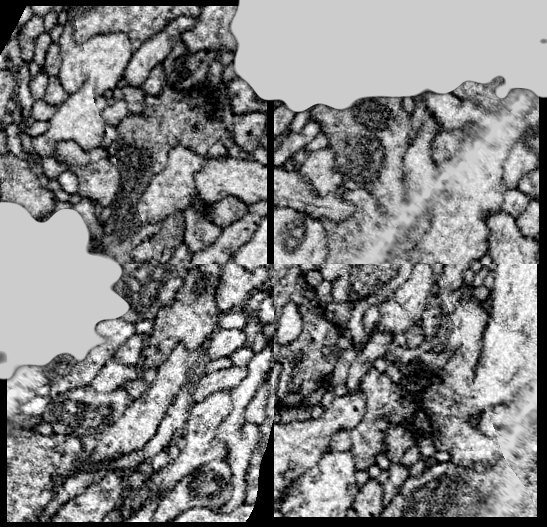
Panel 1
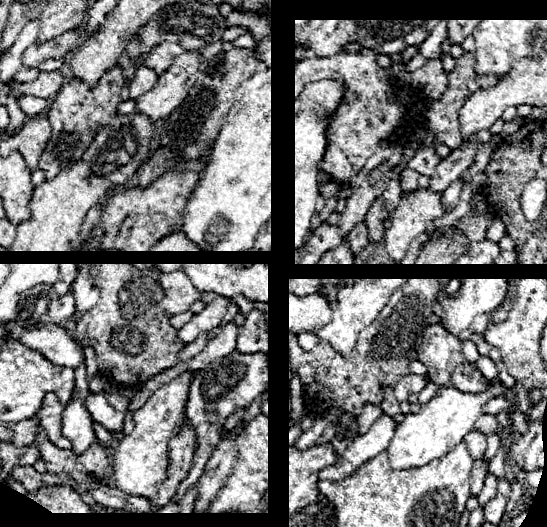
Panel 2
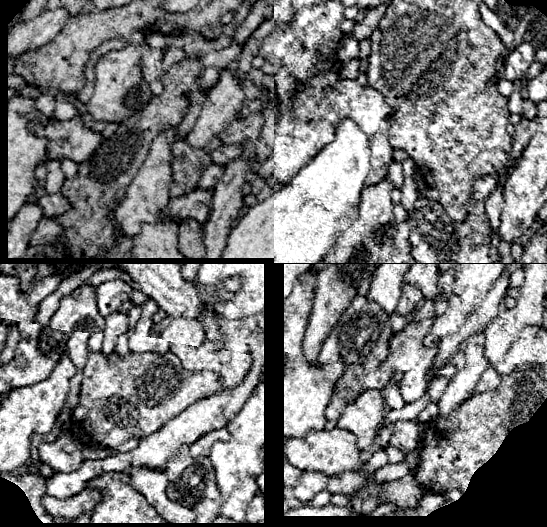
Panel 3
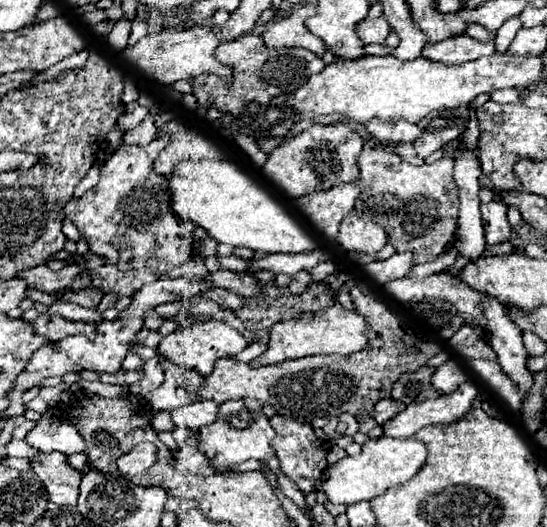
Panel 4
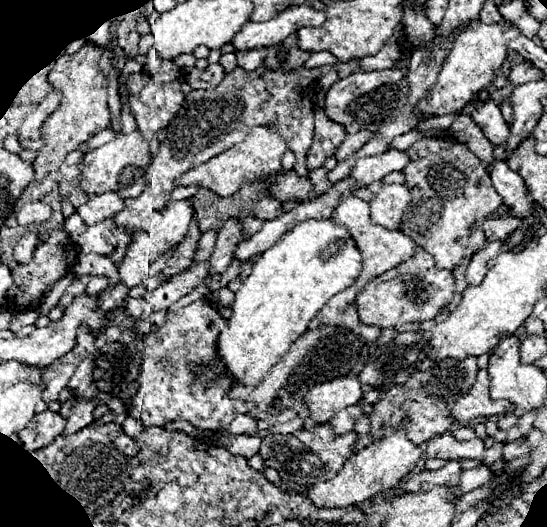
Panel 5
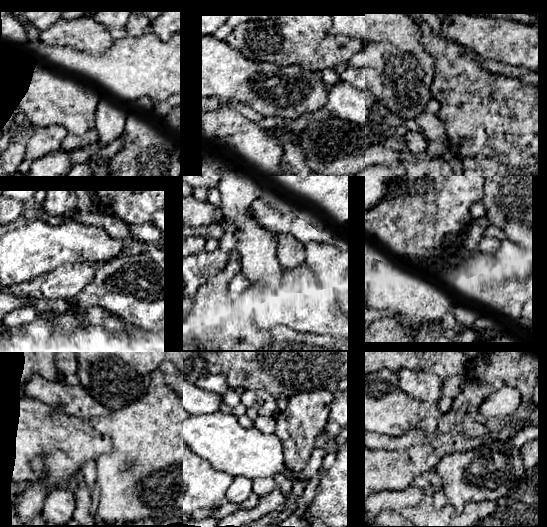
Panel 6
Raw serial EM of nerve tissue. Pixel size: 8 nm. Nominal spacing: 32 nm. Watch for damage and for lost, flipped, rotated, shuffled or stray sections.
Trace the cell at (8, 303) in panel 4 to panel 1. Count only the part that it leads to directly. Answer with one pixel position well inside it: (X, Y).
(368, 502)

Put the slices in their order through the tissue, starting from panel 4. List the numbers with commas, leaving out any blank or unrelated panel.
4, 5, 6, 2, 1, 3

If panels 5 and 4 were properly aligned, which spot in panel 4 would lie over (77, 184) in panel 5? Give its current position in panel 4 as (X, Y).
(192, 449)

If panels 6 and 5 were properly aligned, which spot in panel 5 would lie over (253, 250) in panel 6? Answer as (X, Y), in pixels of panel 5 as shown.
(297, 185)

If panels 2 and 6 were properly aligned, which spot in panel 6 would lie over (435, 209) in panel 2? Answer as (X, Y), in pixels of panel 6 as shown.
(438, 310)

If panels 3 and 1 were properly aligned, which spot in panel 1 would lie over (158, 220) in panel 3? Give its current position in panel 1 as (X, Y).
(195, 189)

